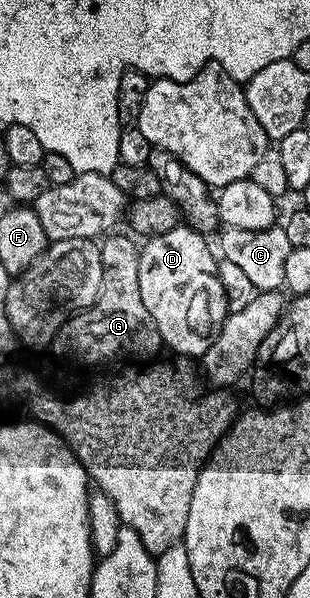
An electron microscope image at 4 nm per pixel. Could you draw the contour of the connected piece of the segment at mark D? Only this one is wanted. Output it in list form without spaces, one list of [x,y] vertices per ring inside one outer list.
[[[179,225],[166,233],[147,238],[138,252],[140,301],[156,325],[163,344],[178,355],[200,357],[210,348],[210,340],[228,314],[228,292],[218,280],[218,259],[210,252],[204,235],[189,225]]]

